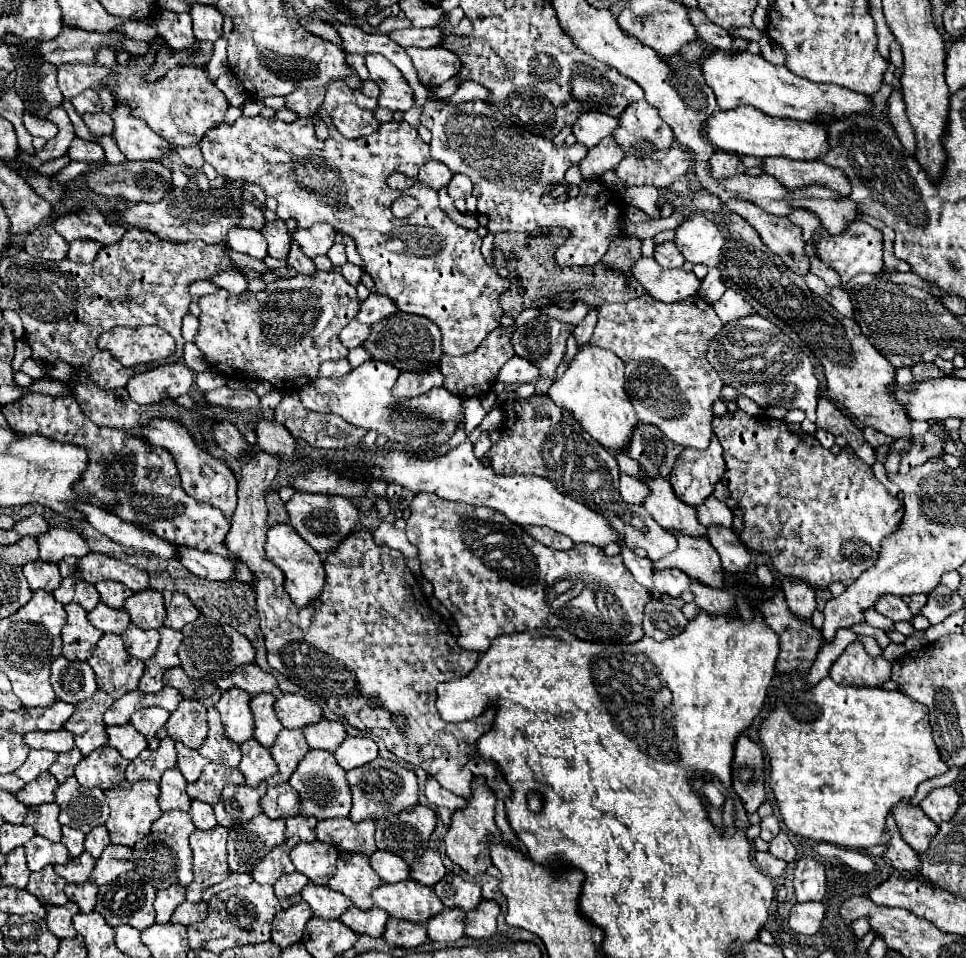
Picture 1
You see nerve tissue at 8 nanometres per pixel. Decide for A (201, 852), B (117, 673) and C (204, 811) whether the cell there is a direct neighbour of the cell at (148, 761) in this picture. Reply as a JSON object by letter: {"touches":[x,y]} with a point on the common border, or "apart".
{"A":"apart","B":"apart","C":"apart"}

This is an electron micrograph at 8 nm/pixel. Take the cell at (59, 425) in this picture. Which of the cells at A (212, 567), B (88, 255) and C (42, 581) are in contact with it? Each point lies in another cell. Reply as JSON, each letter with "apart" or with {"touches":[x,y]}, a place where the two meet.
{"A":{"touches":[206,552]},"B":"apart","C":"apart"}

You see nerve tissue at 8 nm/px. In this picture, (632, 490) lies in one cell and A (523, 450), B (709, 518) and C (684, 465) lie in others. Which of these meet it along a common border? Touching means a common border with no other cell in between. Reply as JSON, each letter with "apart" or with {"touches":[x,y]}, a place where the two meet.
{"A":{"touches":[623,498]},"B":"apart","C":"apart"}

